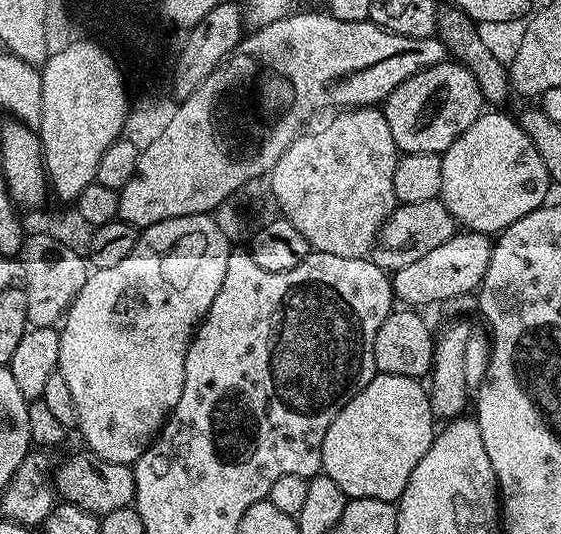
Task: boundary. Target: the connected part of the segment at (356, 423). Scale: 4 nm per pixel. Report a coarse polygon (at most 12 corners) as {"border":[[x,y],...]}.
{"border":[[375,374],[336,413],[322,471],[394,503],[436,418],[419,380]]}

